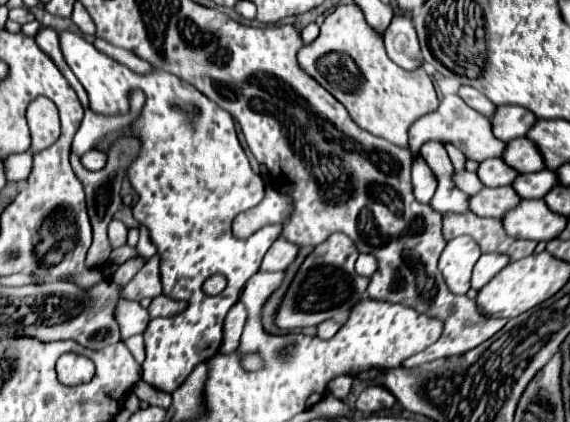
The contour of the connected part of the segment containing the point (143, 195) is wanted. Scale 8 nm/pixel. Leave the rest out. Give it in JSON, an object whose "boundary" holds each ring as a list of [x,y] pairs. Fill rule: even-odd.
{"boundary":[[[62,32],[60,48],[84,86],[94,112],[125,114],[130,108],[130,90],[142,90],[146,96],[136,122],[142,150],[128,168],[128,180],[138,194],[132,212],[150,230],[150,238],[158,248],[164,294],[188,302],[188,308],[178,316],[150,320],[144,332],[146,360],[142,364],[142,380],[158,390],[174,392],[198,364],[218,354],[224,318],[238,302],[246,280],[258,272],[280,228],[278,224],[264,226],[246,240],[232,236],[234,216],[264,198],[264,182],[260,174],[252,172],[230,114],[206,100],[194,86],[168,72],[152,70],[144,76],[134,74],[124,64],[98,52],[94,44],[78,34]],[[214,274],[226,276],[228,286],[218,296],[208,296],[202,284]]]}

